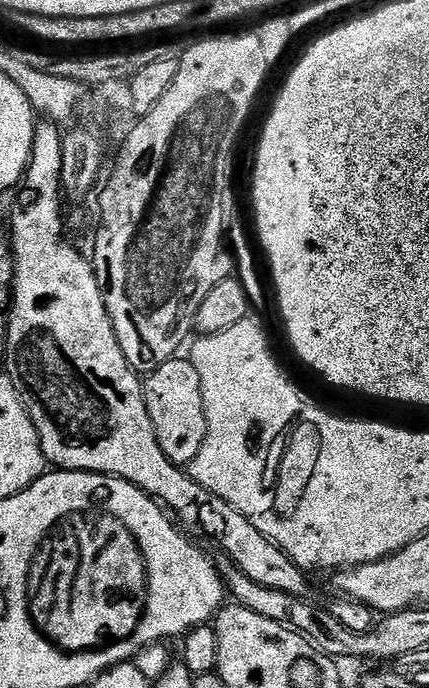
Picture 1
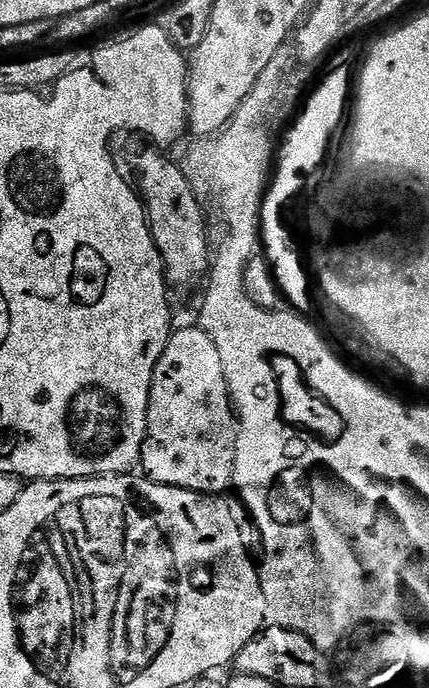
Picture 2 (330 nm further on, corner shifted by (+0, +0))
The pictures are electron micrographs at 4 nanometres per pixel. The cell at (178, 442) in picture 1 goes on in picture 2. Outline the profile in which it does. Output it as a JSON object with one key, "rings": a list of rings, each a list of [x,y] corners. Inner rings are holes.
{"rings":[[[199,326],[193,328],[177,327],[166,342],[166,350],[162,350],[162,358],[158,358],[158,366],[154,366],[154,378],[150,382],[150,402],[148,403],[148,434],[144,437],[144,445],[140,451],[139,467],[144,468],[143,475],[156,484],[165,484],[171,488],[185,488],[191,492],[199,492],[205,496],[224,494],[232,488],[234,474],[234,450],[238,442],[240,422],[236,419],[236,410],[232,406],[232,395],[226,386],[226,373],[222,370],[222,357],[218,354],[218,346],[214,346],[214,338]]]}

